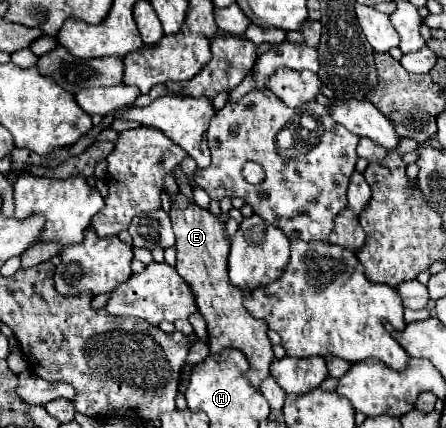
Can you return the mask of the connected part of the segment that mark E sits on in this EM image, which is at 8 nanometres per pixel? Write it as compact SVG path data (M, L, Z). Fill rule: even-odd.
M178 194L176 200L172 202L170 218L176 234L176 270L194 292L198 312L206 320L210 354L216 356L226 348L242 350L250 364L250 370L246 372L250 376L250 384L256 390L260 390L260 384L272 376L270 374L270 364L274 360L272 342L266 336L268 332L266 322L254 318L244 308L246 294L232 286L228 280L230 242L224 238L224 222L214 218L208 210L202 210L200 206L188 202L182 194Z

